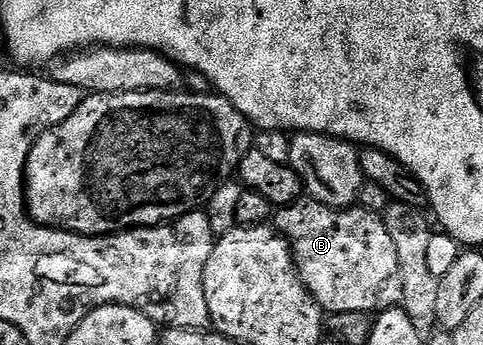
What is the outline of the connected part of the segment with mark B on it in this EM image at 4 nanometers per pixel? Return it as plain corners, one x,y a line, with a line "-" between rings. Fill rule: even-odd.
300,198
274,213
273,227
291,248
299,281
324,313
378,314
400,299
397,254
382,215
358,206
330,208

